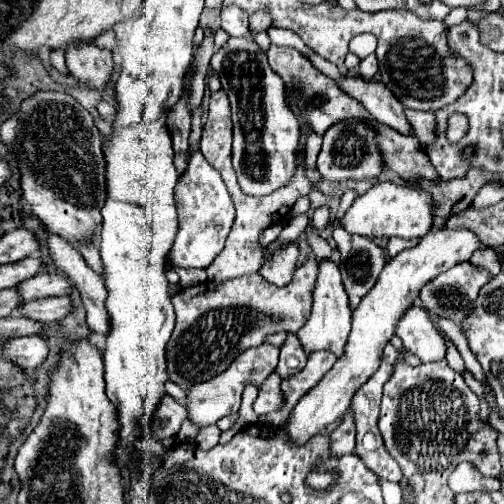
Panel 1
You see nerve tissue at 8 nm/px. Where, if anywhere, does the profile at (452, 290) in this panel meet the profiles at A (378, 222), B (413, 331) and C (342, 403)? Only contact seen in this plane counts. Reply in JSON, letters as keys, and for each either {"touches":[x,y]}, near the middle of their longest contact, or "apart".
{"A":"apart","B":{"touches":[428,312]},"C":{"touches":[439,274]}}

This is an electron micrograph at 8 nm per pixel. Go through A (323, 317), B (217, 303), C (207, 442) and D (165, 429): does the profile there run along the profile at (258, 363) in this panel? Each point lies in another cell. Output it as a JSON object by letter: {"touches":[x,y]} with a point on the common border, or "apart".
{"A":"apart","B":{"touches":[229,365]},"C":{"touches":[207,426]},"D":{"touches":[186,411]}}

